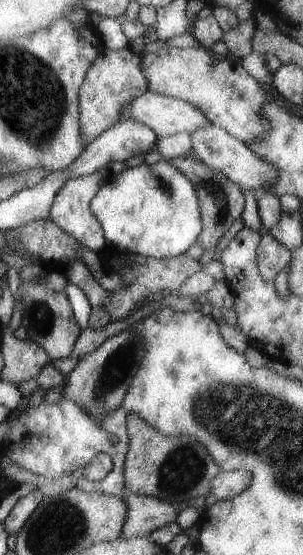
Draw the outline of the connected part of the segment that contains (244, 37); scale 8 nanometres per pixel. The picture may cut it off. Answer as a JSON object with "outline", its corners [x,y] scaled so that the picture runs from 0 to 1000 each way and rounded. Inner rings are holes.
{"outline":[[[828,29],[812,38],[789,38],[776,50],[739,58],[733,61],[733,74],[743,76],[752,86],[756,101],[736,106],[710,101],[693,88],[680,88],[677,85],[597,86],[541,81],[525,90],[512,90],[512,94],[469,94],[462,121],[488,144],[488,162],[644,189],[644,195],[660,196],[673,204],[683,218],[746,234],[762,245],[785,249],[809,259],[865,250],[865,245],[878,243],[884,236],[884,220],[878,218],[878,211],[868,209],[865,198],[871,196],[871,187],[888,182],[888,177],[871,159],[835,137],[809,130],[789,110],[835,92],[832,68],[842,49],[842,36]]]}

